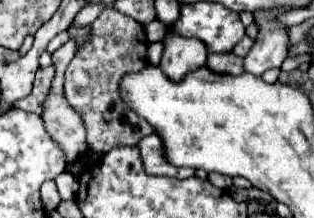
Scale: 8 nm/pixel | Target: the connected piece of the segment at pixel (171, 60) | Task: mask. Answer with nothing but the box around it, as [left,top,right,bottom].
[161,32,207,80]

